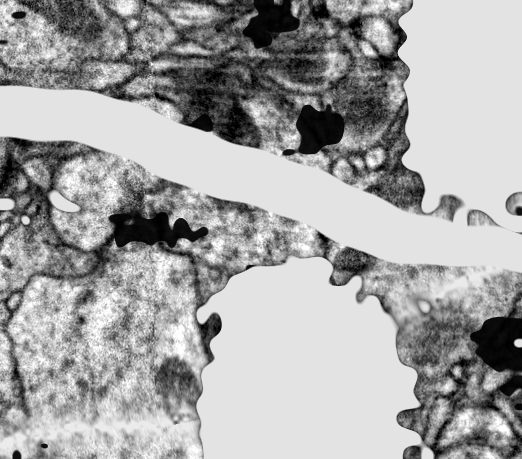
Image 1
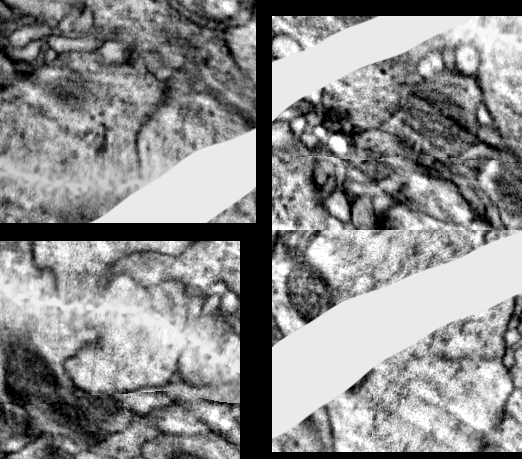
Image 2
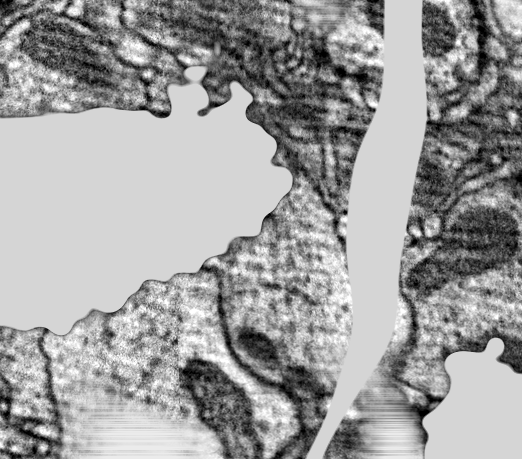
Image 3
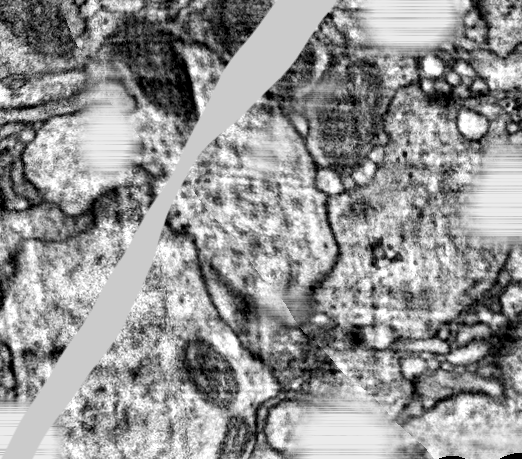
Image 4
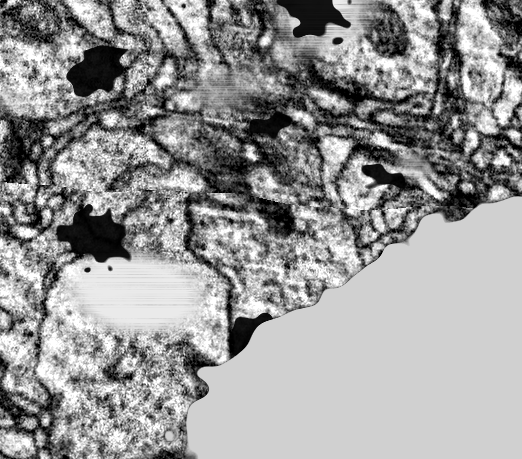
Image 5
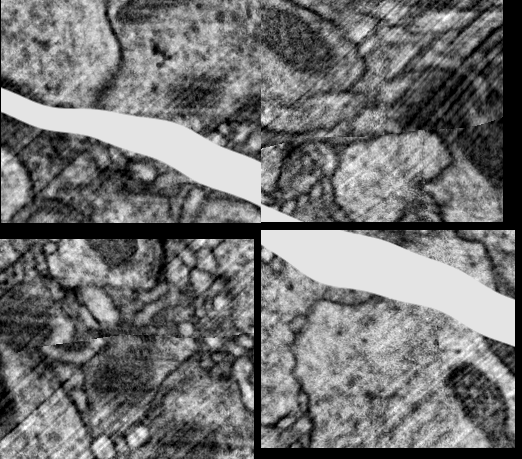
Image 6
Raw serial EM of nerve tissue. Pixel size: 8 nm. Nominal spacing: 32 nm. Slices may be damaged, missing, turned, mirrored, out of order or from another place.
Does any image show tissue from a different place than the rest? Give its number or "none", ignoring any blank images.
none

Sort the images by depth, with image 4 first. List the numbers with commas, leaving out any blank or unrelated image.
4, 2, 6, 1, 3, 5

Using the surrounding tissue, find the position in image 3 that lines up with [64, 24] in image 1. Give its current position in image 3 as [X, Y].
[78, 79]

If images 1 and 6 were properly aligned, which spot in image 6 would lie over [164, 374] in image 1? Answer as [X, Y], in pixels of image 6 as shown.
[453, 374]

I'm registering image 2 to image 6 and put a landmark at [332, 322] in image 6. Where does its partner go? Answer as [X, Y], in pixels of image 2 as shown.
[462, 439]

